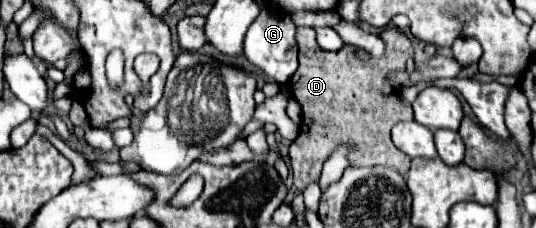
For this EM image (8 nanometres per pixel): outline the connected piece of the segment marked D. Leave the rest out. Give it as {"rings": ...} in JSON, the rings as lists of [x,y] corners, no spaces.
{"rings":[[[302,27],[296,31],[300,65],[288,87],[302,107],[300,135],[290,145],[290,163],[298,191],[304,191],[308,183],[316,181],[320,177],[322,163],[328,159],[332,149],[338,143],[348,141],[358,145],[350,165],[390,165],[402,175],[408,173],[410,157],[394,147],[390,129],[398,121],[412,121],[412,107],[394,93],[394,89],[386,83],[386,75],[390,71],[406,69],[406,61],[412,57],[412,43],[398,29],[386,29],[380,37],[386,43],[384,59],[370,57],[362,61],[356,57],[356,47],[346,45],[340,51],[324,51],[316,41],[314,29]]]}

